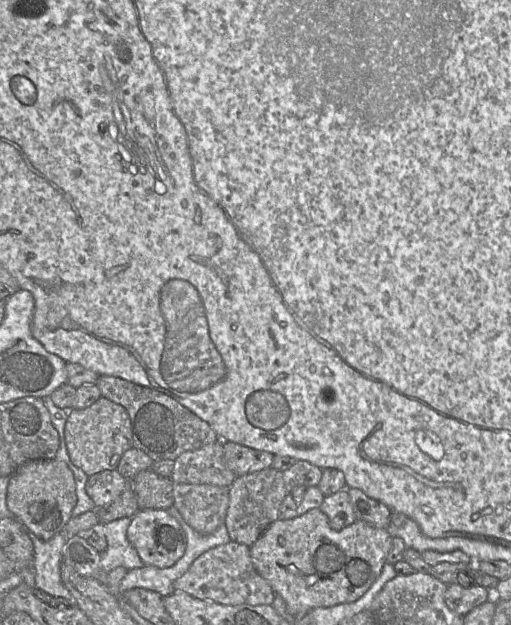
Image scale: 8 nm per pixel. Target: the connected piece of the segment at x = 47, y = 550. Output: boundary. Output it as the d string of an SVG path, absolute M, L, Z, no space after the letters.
M31 532L29 536L34 546L35 587L50 595L63 597L71 606L76 606L76 599L63 584L60 574L67 537L58 533L49 540L42 540Z

